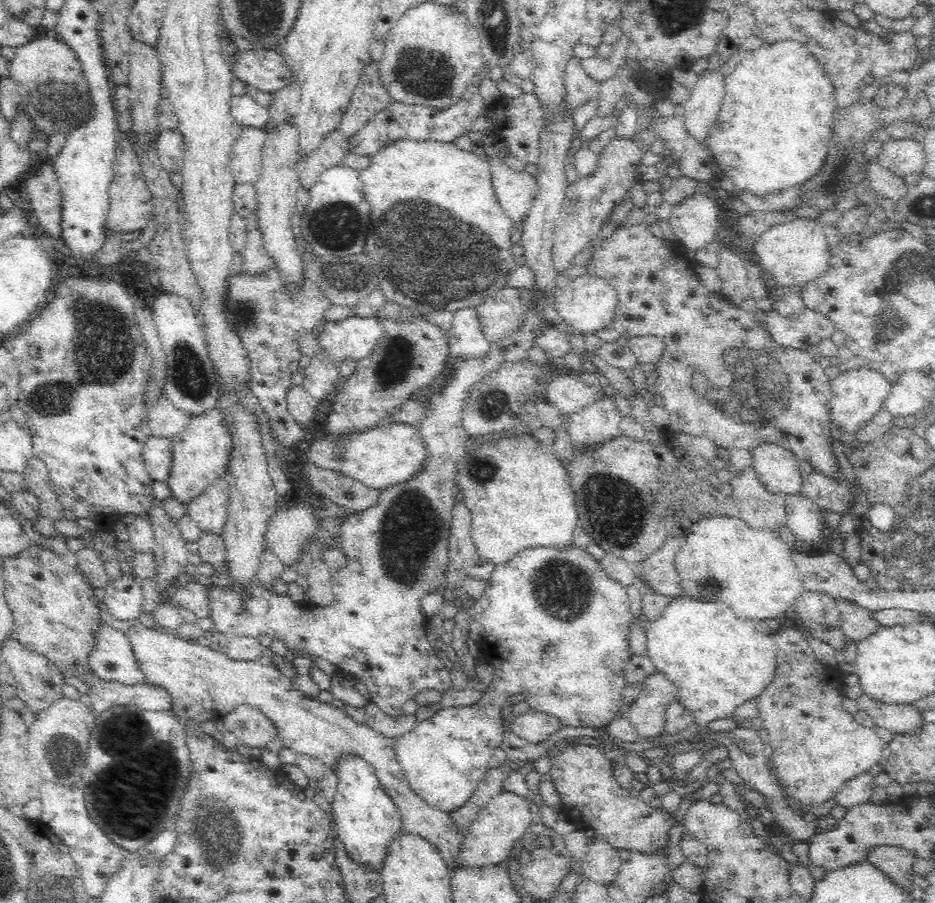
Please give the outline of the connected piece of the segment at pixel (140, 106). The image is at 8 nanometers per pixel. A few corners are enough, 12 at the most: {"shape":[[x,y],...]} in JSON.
{"shape":[[131,47],[133,128],[157,129],[164,94],[156,48]]}

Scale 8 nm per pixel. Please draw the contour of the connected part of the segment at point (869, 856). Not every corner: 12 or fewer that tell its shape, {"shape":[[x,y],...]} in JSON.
{"shape":[[894,846],[866,851],[871,864],[896,886],[908,886],[912,855]]}

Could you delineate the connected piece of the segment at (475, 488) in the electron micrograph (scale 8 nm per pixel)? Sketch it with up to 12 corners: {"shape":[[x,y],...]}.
{"shape":[[535,436],[458,458],[481,562],[572,540],[570,476]]}

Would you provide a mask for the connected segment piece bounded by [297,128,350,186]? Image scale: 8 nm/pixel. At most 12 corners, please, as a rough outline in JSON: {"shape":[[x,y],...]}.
{"shape":[[332,129],[300,154],[301,184],[342,164],[350,152],[343,130]]}

